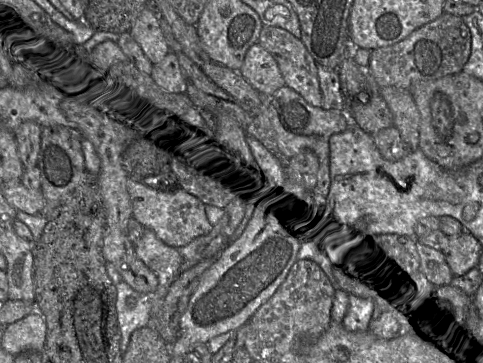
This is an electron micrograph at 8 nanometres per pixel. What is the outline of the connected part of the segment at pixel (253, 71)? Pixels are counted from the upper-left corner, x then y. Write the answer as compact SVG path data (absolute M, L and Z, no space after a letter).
M257 42L247 50L238 72L262 97L270 97L284 86L277 62Z

